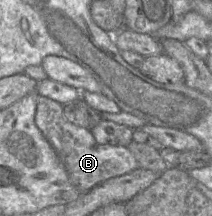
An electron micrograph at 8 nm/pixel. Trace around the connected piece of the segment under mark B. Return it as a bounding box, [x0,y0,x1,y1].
[35,95,140,193]

